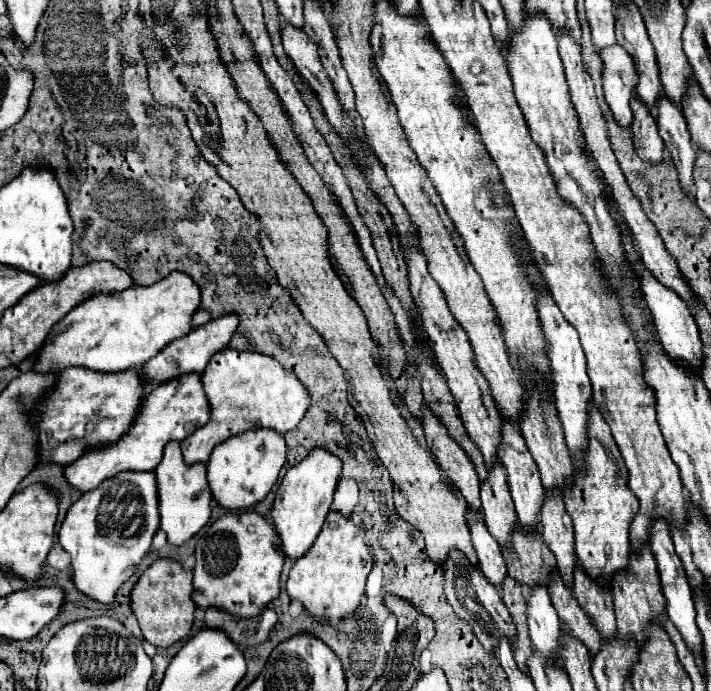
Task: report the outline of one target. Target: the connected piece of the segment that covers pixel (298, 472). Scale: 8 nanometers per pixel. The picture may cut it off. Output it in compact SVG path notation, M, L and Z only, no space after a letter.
M315 447L315 451L311 451L303 461L287 469L285 477L281 479L273 503L273 523L281 539L281 549L287 557L299 559L317 539L333 503L333 493L341 477L341 465L341 459L331 455L331 451Z

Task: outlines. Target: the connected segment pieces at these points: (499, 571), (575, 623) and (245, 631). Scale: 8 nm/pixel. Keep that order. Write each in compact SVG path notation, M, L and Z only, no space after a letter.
M467 511L467 523L469 523L469 529L471 529L473 547L475 547L477 557L479 557L479 569L483 571L485 579L491 585L495 585L497 591L501 591L503 575L507 575L503 553L499 551L499 545L495 543L495 539L489 535L481 515Z
M555 575L555 579L551 581L551 589L549 589L549 595L551 595L551 603L559 615L559 621L561 621L561 627L571 633L571 637L579 639L587 649L589 649L589 655L591 659L599 653L599 647L601 647L601 637L599 633L595 631L595 627L591 625L589 617L585 615L585 611L577 605L577 601L573 599L571 591L563 585L561 577Z
M209 607L205 611L205 623L207 627L221 627L227 631L227 635L233 639L233 643L241 647L253 647L263 643L269 637L269 631L273 629L277 621L277 615L271 607L263 609L259 617L243 619L235 617L227 611L221 611L217 607Z

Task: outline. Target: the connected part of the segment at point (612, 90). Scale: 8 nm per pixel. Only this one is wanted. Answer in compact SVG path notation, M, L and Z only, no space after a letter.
M613 45L599 53L603 59L603 93L619 127L631 127L631 99L637 91L637 71L631 55L621 45Z

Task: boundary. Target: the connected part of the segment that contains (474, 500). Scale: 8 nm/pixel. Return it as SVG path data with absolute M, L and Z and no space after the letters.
M423 405L423 431L425 431L425 437L427 437L427 445L431 447L439 467L447 473L451 483L465 497L467 507L471 511L481 513L479 477L475 473L475 467L473 467L471 459L465 455L465 451L457 443L451 441L443 423L437 417L433 417L431 411L425 405Z

